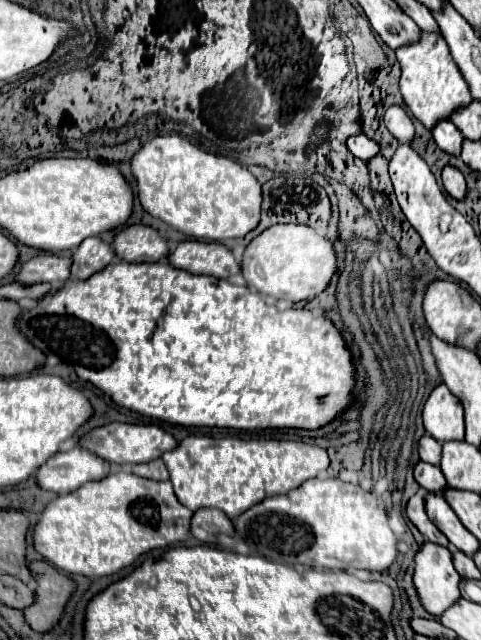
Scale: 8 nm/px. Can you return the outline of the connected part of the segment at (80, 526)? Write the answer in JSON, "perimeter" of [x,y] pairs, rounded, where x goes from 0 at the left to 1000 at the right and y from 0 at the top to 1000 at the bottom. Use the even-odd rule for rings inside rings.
{"perimeter":[[[247,736],[106,783],[69,830],[73,861],[148,898],[235,898],[318,858],[389,845],[397,805],[401,798],[368,783],[351,752],[310,752]]]}

